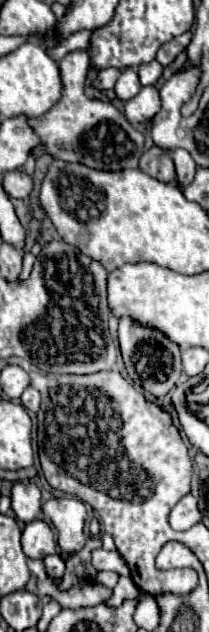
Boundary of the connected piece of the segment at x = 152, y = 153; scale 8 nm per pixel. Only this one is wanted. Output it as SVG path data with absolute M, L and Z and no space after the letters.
M152 147L152 149L144 151L144 155L140 159L140 171L144 171L146 175L150 175L162 183L176 181L172 157L168 151L164 151L160 147Z

